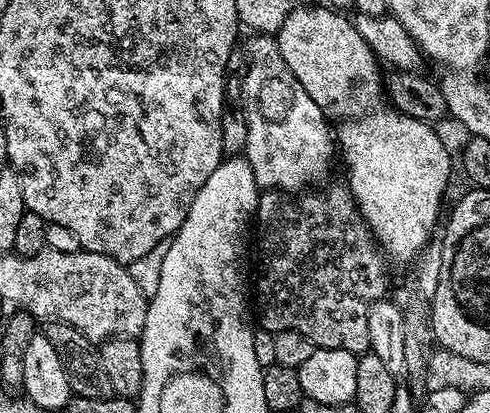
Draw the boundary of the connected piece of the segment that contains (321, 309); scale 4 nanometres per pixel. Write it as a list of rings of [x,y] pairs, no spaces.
[[[328,184],[324,193],[315,193],[319,191],[307,191],[302,195],[296,196],[294,199],[288,200],[282,192],[267,191],[260,196],[259,205],[255,209],[253,218],[253,237],[259,240],[259,274],[255,277],[255,297],[253,293],[253,305],[259,308],[258,328],[265,329],[273,334],[281,331],[301,331],[301,335],[305,335],[305,339],[309,339],[315,344],[317,349],[340,349],[341,351],[349,351],[356,355],[362,355],[371,347],[369,339],[369,323],[367,322],[367,309],[375,301],[384,300],[388,296],[387,293],[387,268],[388,262],[383,256],[383,250],[378,248],[372,238],[371,231],[367,224],[363,222],[359,216],[359,208],[356,207],[354,199],[351,197],[351,191],[346,184],[339,185]]]

